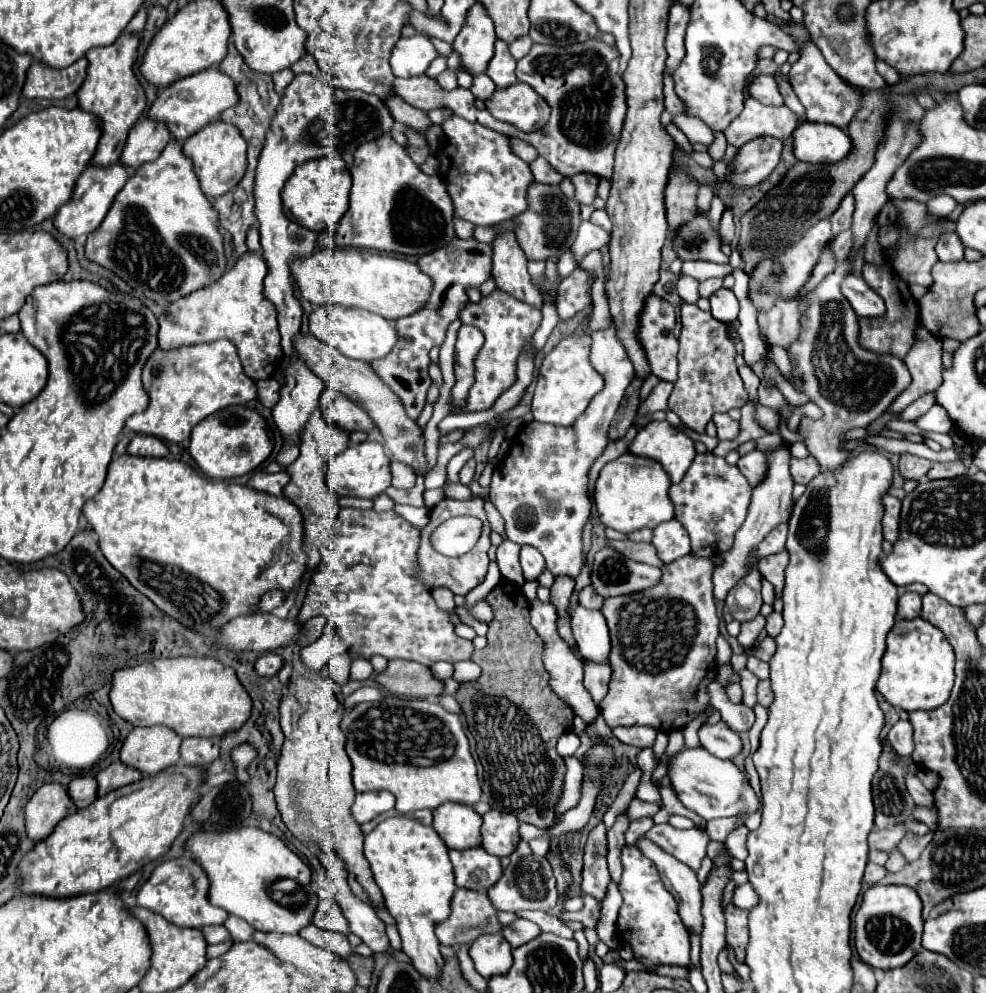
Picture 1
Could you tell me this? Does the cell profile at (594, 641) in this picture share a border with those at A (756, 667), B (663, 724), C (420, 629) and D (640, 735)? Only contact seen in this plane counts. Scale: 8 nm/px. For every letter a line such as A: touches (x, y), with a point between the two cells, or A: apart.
A: apart
B: touches (609, 633)
C: apart
D: apart

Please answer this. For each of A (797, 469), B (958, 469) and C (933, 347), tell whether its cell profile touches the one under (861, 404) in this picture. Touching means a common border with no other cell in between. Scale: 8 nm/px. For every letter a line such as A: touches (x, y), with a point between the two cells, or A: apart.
A: touches (817, 461)
B: apart
C: touches (905, 388)

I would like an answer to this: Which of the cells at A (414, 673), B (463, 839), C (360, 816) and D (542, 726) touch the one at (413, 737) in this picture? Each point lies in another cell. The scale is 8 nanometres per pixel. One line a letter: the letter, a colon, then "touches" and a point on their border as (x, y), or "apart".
A: touches (409, 698)
B: touches (453, 802)
C: touches (382, 790)
D: touches (480, 785)

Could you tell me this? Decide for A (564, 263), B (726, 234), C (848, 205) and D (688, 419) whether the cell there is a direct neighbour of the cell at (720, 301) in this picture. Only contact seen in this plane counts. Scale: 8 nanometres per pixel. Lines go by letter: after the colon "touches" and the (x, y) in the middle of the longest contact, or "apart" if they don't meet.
A: apart
B: apart
C: apart
D: touches (717, 318)

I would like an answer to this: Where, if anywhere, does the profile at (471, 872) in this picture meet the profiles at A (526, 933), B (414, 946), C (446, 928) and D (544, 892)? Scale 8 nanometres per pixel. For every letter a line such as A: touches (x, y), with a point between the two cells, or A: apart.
A: apart
B: touches (452, 868)
C: touches (471, 888)
D: touches (495, 882)

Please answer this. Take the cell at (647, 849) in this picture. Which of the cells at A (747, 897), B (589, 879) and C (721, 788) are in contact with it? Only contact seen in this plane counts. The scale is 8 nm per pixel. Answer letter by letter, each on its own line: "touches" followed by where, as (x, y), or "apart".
A: apart
B: apart
C: apart

